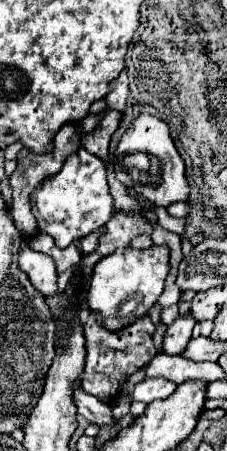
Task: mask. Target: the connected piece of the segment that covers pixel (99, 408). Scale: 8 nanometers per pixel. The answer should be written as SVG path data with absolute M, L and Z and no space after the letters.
M76 387L76 407L78 407L78 413L88 419L90 423L94 425L114 425L116 419L112 415L112 409L106 405L106 403L100 403L96 397L88 395L86 391L82 391L80 387Z

